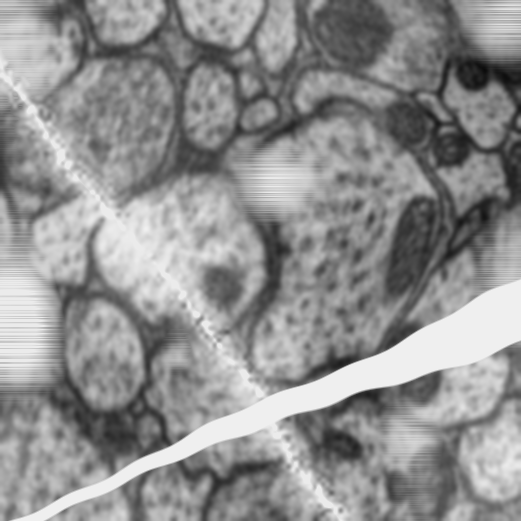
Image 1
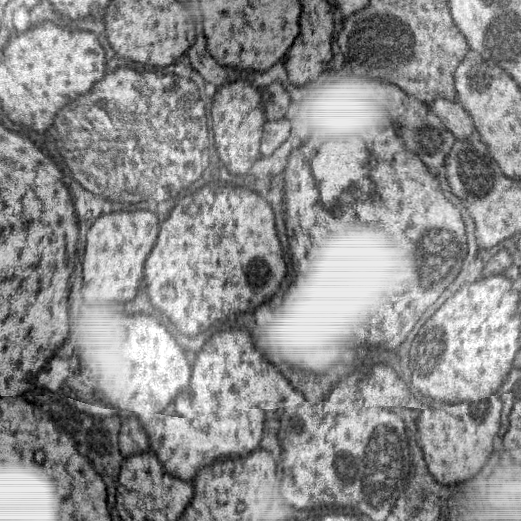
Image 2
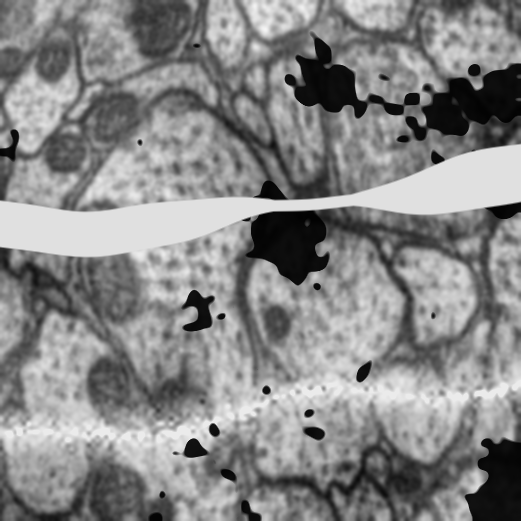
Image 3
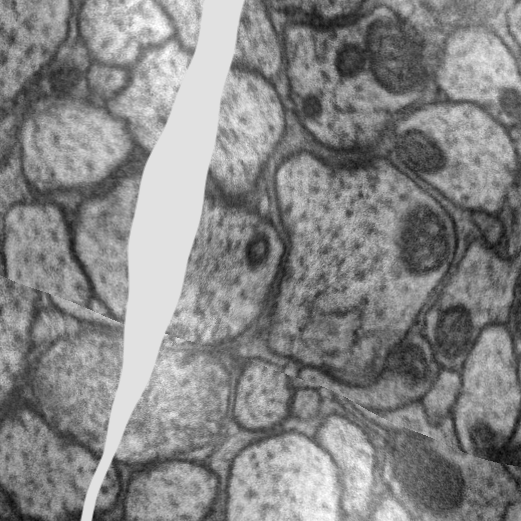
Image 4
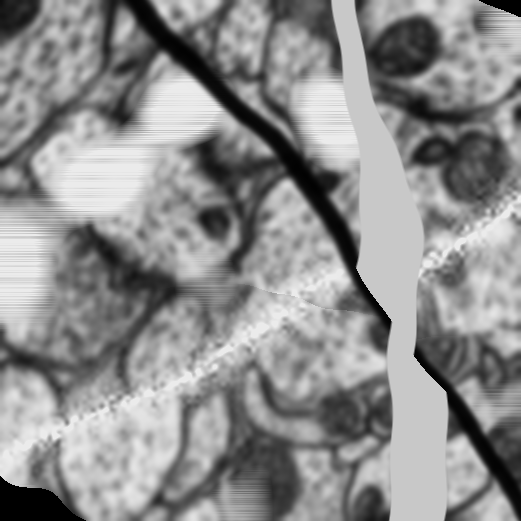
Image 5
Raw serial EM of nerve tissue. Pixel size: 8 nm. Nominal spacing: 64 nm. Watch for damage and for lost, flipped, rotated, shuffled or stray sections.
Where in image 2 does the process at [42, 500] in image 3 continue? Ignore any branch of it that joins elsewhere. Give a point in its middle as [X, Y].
[456, 439]

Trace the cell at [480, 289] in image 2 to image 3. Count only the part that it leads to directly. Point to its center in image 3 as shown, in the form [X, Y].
[70, 385]

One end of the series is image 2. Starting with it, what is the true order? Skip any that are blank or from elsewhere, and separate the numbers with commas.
2, 4, 5, 1, 3

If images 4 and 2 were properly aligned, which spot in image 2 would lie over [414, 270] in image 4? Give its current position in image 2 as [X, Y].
[428, 229]

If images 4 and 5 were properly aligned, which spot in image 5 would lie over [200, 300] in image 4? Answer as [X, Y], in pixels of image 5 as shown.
[145, 227]

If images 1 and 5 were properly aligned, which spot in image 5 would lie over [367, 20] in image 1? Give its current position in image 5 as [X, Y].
[270, 502]

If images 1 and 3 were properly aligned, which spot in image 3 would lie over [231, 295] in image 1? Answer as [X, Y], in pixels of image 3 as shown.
[267, 322]

